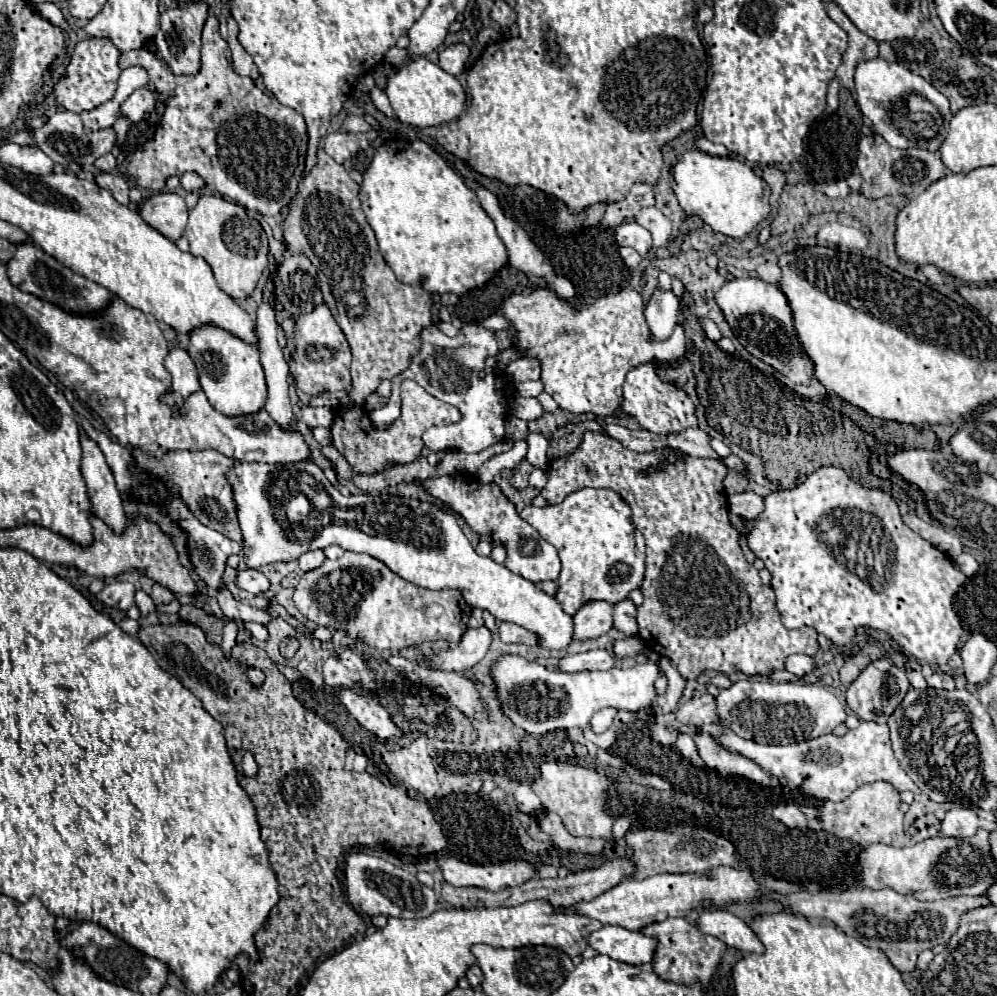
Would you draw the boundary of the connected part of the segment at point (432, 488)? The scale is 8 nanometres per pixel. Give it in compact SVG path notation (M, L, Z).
M458 475L458 477L438 477L438 479L424 481L422 487L426 487L434 497L442 499L448 507L452 507L456 513L460 513L474 531L478 531L482 535L492 535L492 541L504 543L508 549L508 557L506 557L504 565L512 573L516 573L532 583L558 579L560 559L558 559L556 549L548 541L544 541L540 537L540 533L516 513L514 505L504 497L504 493L498 489L498 485L478 483L478 479L474 475Z

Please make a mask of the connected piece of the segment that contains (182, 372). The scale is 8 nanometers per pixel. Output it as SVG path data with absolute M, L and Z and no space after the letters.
M172 349L166 355L166 369L172 373L172 393L162 397L168 405L178 407L190 393L200 391L198 373L184 349Z

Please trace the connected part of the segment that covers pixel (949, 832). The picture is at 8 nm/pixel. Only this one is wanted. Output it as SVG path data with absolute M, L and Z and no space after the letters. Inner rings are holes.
M950 809L942 821L940 833L944 837L972 837L978 829L978 815L972 809Z

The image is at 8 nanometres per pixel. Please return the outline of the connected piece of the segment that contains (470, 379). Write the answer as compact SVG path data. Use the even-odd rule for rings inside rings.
M430 325L422 331L422 341L424 341L424 347L418 353L418 357L414 357L410 369L392 379L392 397L388 399L388 403L382 409L370 411L370 419L374 421L374 425L382 429L390 425L394 419L398 419L400 405L402 405L400 383L406 379L414 379L430 395L434 395L436 399L442 399L444 403L454 405L462 413L462 419L458 423L431 427L424 433L422 439L428 449L432 449L434 453L448 451L448 449L458 449L464 453L480 453L482 449L502 441L504 417L508 411L508 395L504 393L506 379L498 373L496 375L490 373L484 379L478 379L478 371L482 369L484 361L500 353L494 333L484 329L482 325L464 325L458 337L446 337L436 325Z

